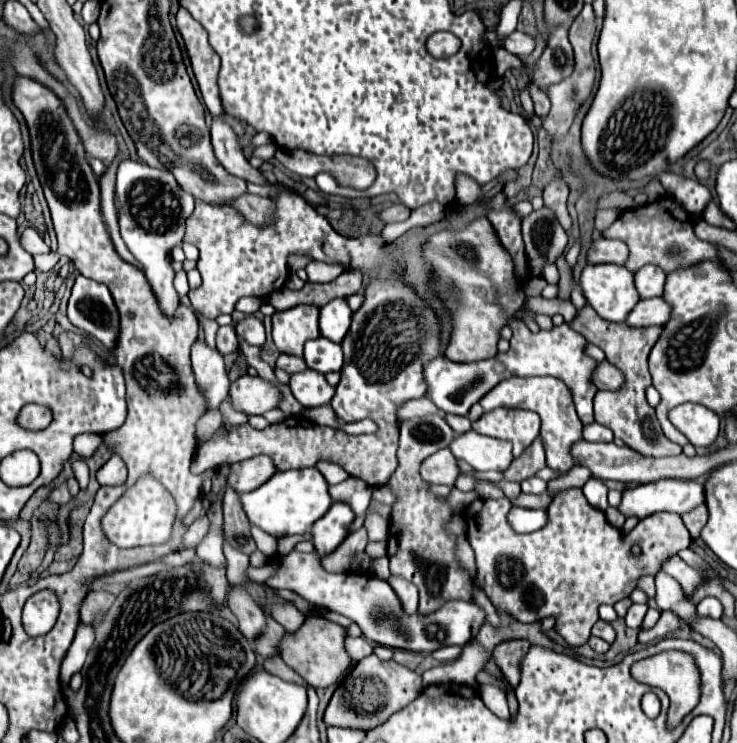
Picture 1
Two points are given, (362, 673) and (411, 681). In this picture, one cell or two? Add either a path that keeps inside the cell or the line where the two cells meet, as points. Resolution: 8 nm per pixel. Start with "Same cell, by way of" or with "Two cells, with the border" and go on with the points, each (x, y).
Same cell, by way of (365, 671)

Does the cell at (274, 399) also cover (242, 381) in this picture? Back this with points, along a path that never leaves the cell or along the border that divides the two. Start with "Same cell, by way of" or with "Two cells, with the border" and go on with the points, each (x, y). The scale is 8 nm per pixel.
Same cell, by way of (255, 393)

